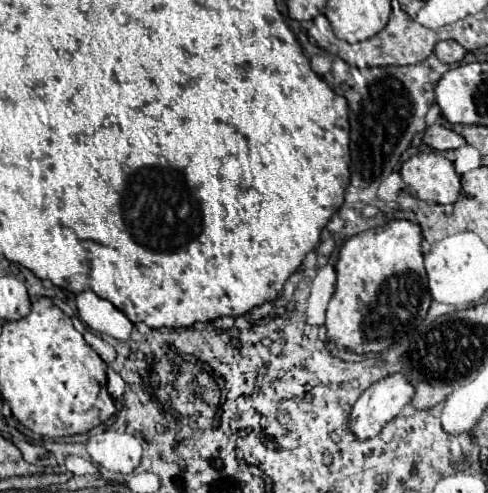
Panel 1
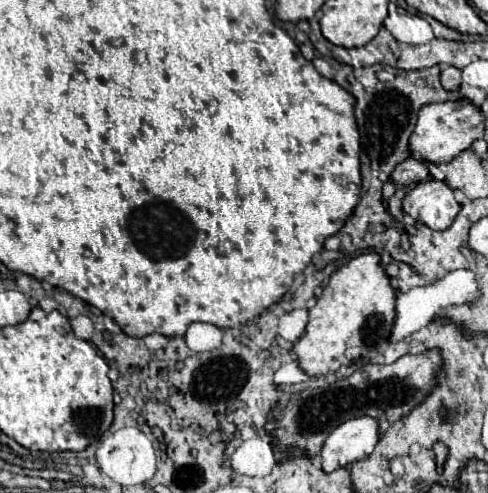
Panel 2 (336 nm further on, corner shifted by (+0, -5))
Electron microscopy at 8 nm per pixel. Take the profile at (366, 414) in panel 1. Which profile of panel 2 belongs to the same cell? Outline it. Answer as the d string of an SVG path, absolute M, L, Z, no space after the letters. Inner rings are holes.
M371 416L351 418L339 424L321 450L321 468L333 472L351 462L363 460L379 442L379 424Z

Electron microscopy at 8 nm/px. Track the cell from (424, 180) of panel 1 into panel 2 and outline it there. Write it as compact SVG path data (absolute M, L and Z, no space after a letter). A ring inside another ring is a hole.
M423 180L415 184L403 198L403 212L427 224L433 230L445 230L455 220L461 206L453 190L443 180Z

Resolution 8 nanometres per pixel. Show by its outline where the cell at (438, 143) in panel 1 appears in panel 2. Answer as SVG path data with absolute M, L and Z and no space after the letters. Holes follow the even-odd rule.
M409 156L407 160L403 160L391 174L391 178L397 184L415 184L415 182L423 182L429 178L429 164L425 160L417 160L413 156Z

